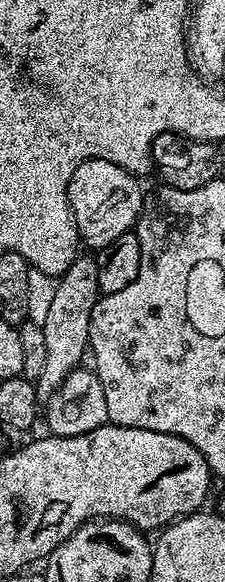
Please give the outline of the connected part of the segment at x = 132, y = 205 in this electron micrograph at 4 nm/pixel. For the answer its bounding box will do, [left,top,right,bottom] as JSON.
[68,158,146,248]

